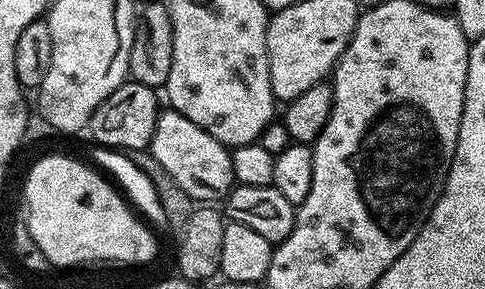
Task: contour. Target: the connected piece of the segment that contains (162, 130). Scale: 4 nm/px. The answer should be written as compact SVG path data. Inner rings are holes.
M165 108L156 120L156 130L150 146L154 159L174 175L178 187L197 203L220 203L234 187L232 154L229 146L218 143L214 135L202 131L198 123L190 123L177 109Z

